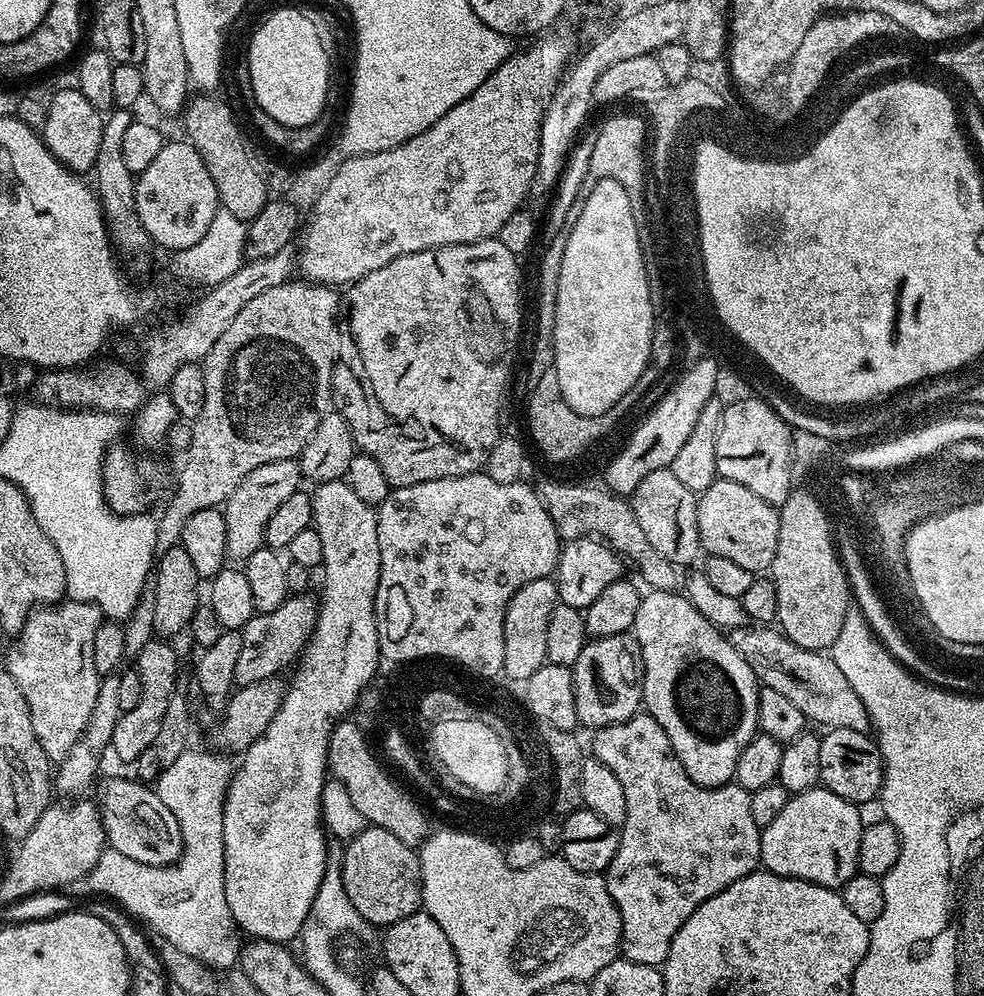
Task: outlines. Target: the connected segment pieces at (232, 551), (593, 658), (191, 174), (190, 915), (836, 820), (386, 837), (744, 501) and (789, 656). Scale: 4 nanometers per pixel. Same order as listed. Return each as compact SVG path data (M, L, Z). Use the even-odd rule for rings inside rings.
M295 459L266 462L266 466L258 466L258 470L250 470L246 478L230 494L222 511L226 518L226 550L231 559L243 562L254 554L254 550L265 547L264 535L266 522L270 522L274 510L290 498L290 494L301 491L302 477L300 466Z
M623 632L601 640L589 639L571 669L574 702L578 710L578 721L583 727L585 724L588 730L595 730L606 724L617 724L641 711L644 699L644 663L635 635Z
M169 139L162 146L158 158L146 171L136 176L136 209L142 226L148 231L153 245L169 248L169 253L185 252L194 242L199 242L210 230L210 222L214 222L217 212L221 211L218 190L214 186L214 178L210 178L210 170L206 170L206 162L193 144L183 139Z
M189 750L178 754L174 762L164 765L154 789L158 798L169 807L181 827L183 852L175 863L164 867L146 865L144 872L128 872L128 864L96 864L86 877L95 894L115 902L120 908L137 921L149 924L151 931L162 934L172 945L178 946L185 954L196 958L198 962L208 965L213 970L237 967L242 951L242 940L238 935L236 921L226 906L226 878L224 877L224 839L222 838L222 814L224 813L224 796L228 792L228 782L232 779L234 764L214 756L210 752Z
M823 786L789 795L782 814L761 831L761 865L779 876L837 890L843 888L858 872L858 842L865 825L860 812L857 805L838 798L838 794Z
M365 826L353 840L347 841L340 881L344 884L344 896L354 902L354 910L358 910L365 925L391 926L421 911L420 857L417 849L394 838L390 830Z
M717 478L706 491L699 493L696 509L700 546L708 556L730 558L736 565L754 574L764 574L771 569L778 546L780 518L773 505L738 482Z
M772 626L733 628L730 639L734 650L738 650L738 654L750 662L750 670L754 670L757 681L765 688L779 690L793 706L802 710L805 721L824 724L825 729L869 731L866 706L862 698L854 694L854 686L846 682L846 674L838 670L831 655L799 648L783 632Z

